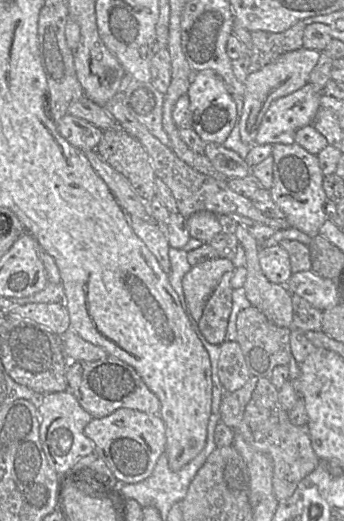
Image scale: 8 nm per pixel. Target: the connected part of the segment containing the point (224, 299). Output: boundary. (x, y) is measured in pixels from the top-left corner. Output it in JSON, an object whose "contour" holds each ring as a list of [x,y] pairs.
{"contour":[[[226,272],[208,298],[203,315],[198,321],[201,333],[211,344],[221,345],[225,342],[229,316],[232,310],[232,293],[230,281],[233,272]]]}

